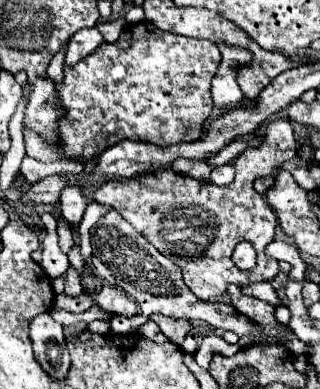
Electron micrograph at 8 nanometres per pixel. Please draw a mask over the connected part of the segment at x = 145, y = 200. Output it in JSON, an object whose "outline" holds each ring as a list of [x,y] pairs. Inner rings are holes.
{"outline":[[[288,118],[270,120],[260,138],[262,138],[262,142],[258,146],[250,146],[238,156],[236,178],[228,186],[218,188],[210,182],[198,182],[198,180],[186,178],[182,174],[176,174],[170,168],[162,168],[156,172],[136,174],[134,178],[106,180],[94,190],[94,200],[100,204],[112,204],[114,210],[118,210],[124,216],[124,220],[128,220],[140,234],[144,234],[156,246],[156,250],[160,250],[166,258],[170,258],[182,270],[186,286],[202,300],[216,300],[218,296],[222,296],[226,292],[226,284],[242,286],[242,284],[272,280],[278,274],[278,260],[274,260],[272,256],[266,256],[264,248],[266,248],[266,244],[270,244],[274,240],[276,214],[274,214],[274,210],[268,208],[266,198],[252,188],[252,182],[260,176],[268,176],[274,166],[278,166],[286,160],[292,160],[296,156],[296,138],[294,138],[294,130],[292,130],[292,124]],[[202,216],[208,222],[212,222],[214,226],[202,226]],[[240,240],[252,242],[258,252],[258,264],[254,270],[240,270],[232,260],[232,252]]]}

